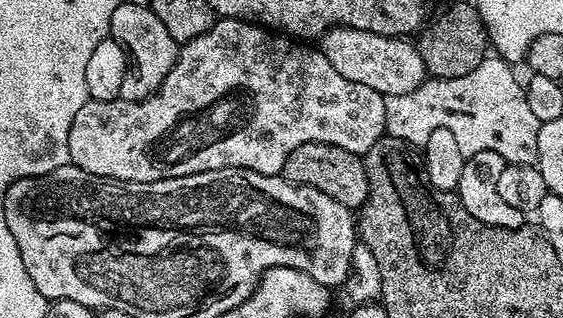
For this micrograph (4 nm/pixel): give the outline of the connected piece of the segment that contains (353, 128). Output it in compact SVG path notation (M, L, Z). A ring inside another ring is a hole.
M219 19L207 33L197 35L197 39L186 42L179 50L179 57L173 63L169 75L160 83L154 95L144 97L142 101L113 101L88 100L77 116L73 118L73 127L69 127L70 164L81 167L81 171L89 171L89 175L149 183L170 177L184 177L190 173L204 173L210 169L248 169L264 173L266 177L282 174L285 159L301 147L301 143L329 143L341 147L350 153L360 155L367 153L387 133L387 103L382 93L373 91L373 87L365 87L365 83L353 83L353 79L345 79L333 68L333 63L325 59L318 48L307 50L306 44L280 35L264 26L256 25L242 19Z

